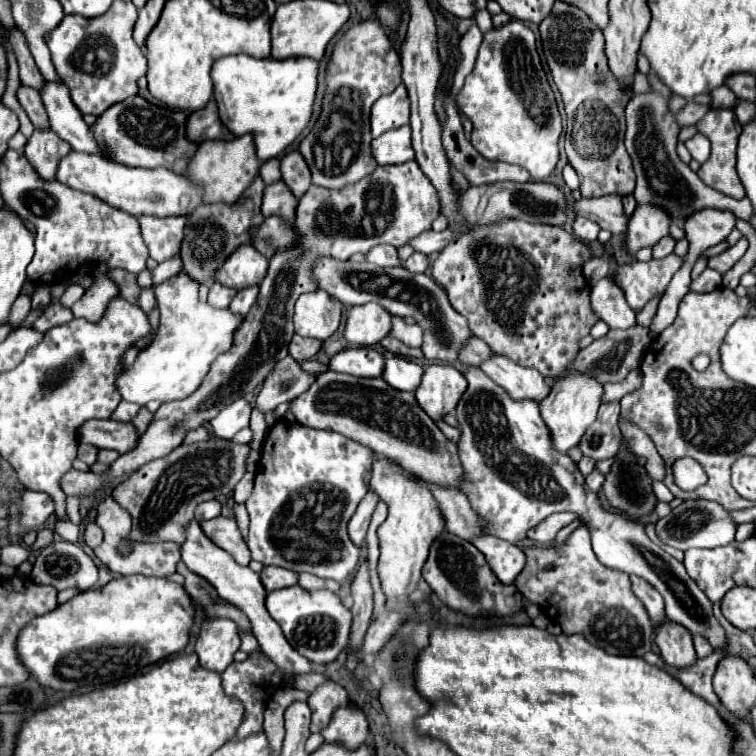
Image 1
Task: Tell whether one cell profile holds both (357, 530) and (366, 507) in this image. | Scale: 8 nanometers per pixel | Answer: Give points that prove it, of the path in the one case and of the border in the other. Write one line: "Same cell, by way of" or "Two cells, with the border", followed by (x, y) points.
Same cell, by way of (360, 519)

